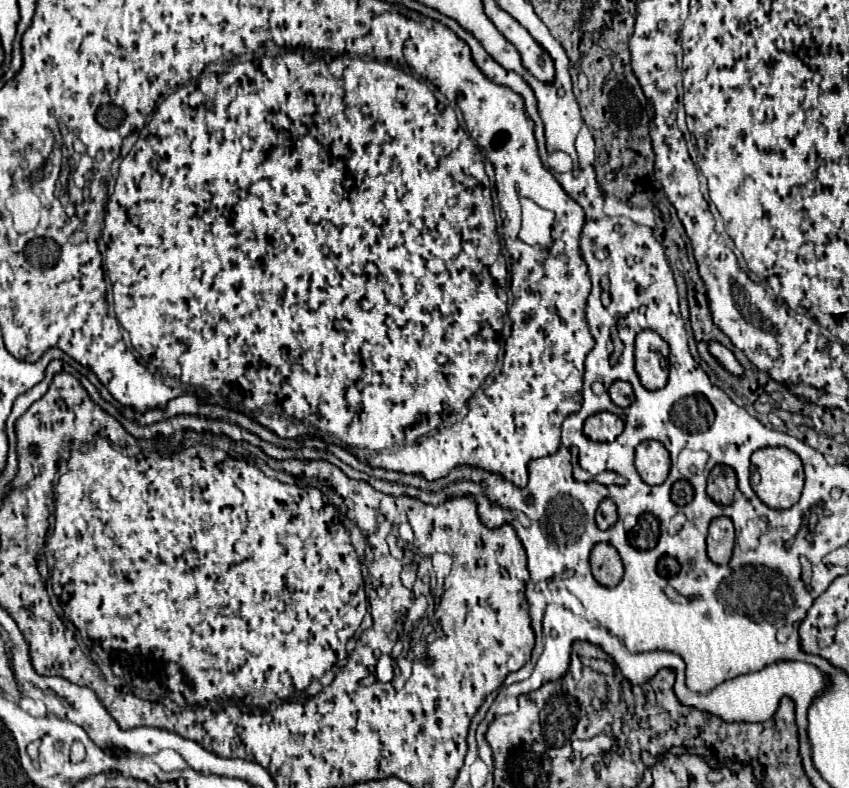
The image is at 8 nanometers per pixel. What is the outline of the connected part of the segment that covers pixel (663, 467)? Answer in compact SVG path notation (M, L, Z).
M646 440L636 448L636 470L646 484L662 484L670 470L670 454L658 440Z

